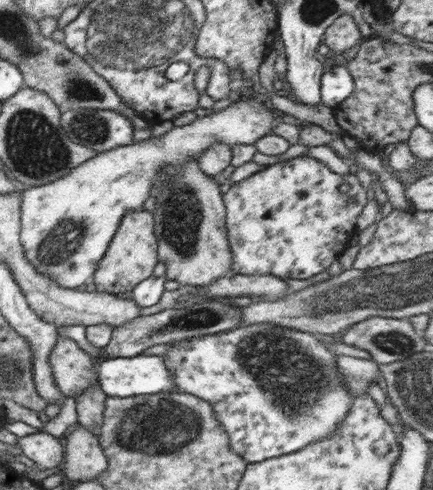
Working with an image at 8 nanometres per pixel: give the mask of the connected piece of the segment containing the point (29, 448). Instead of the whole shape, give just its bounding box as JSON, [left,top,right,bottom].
[17,431,64,469]

